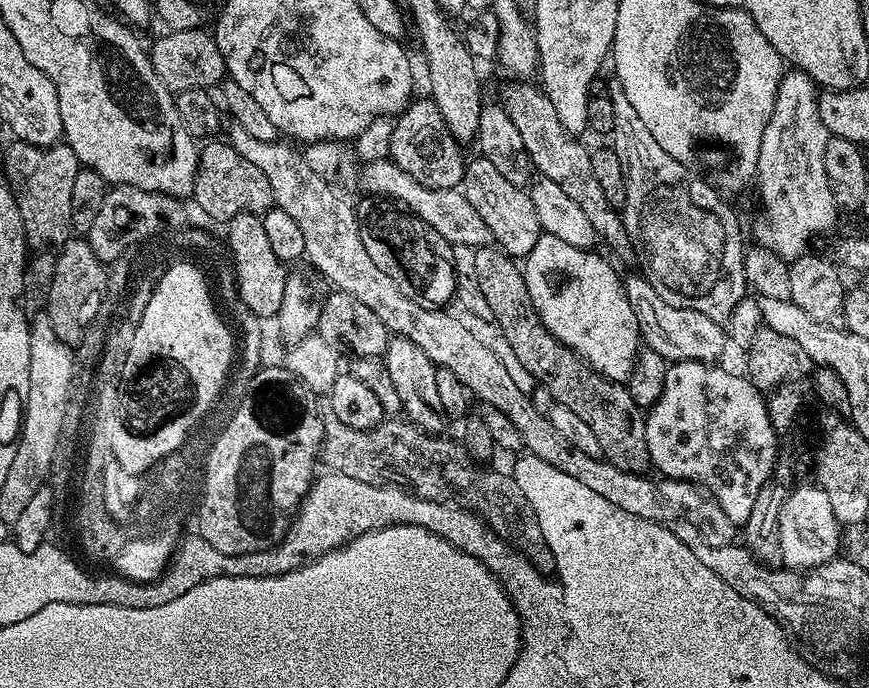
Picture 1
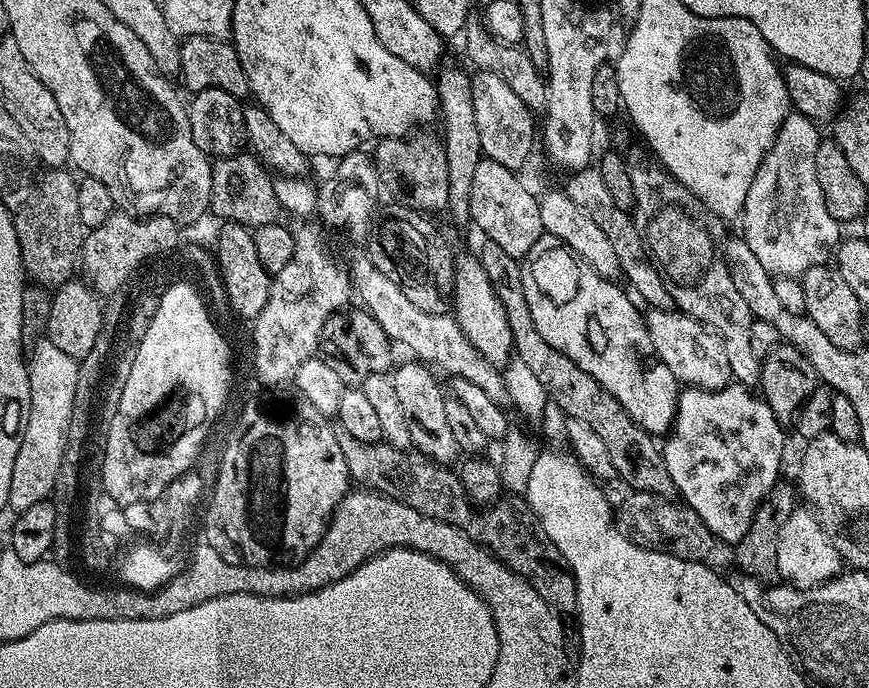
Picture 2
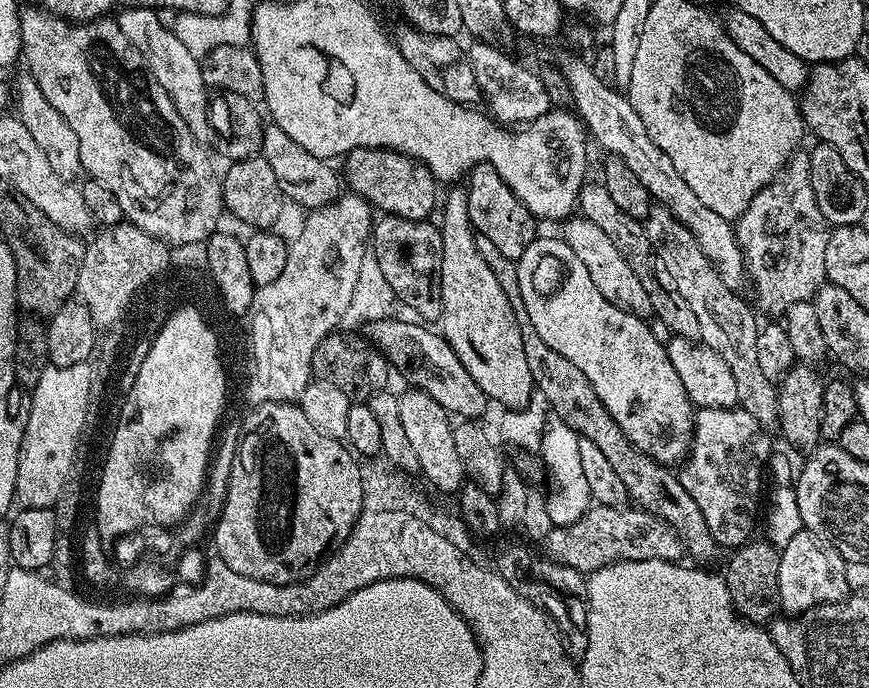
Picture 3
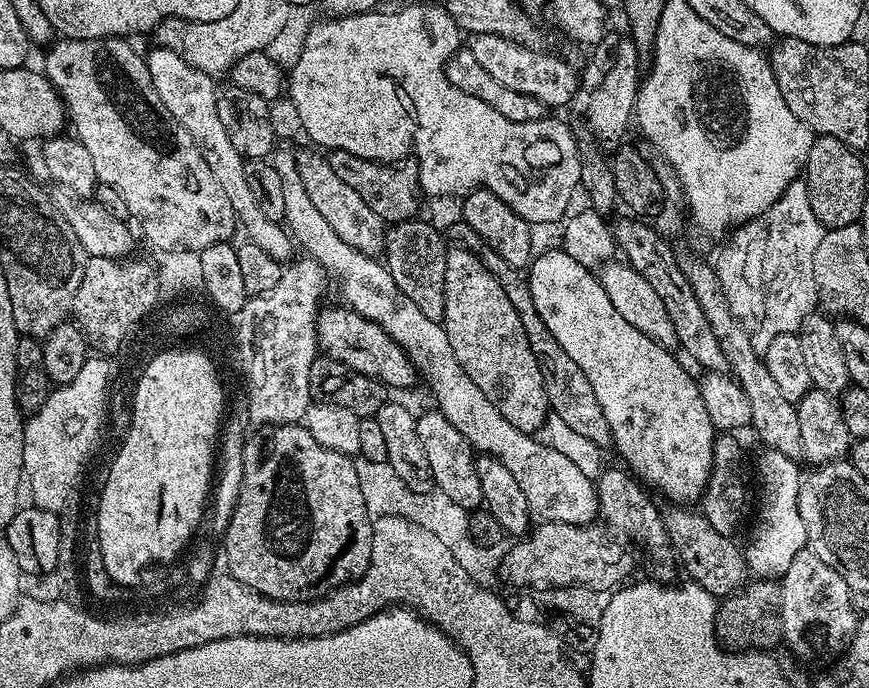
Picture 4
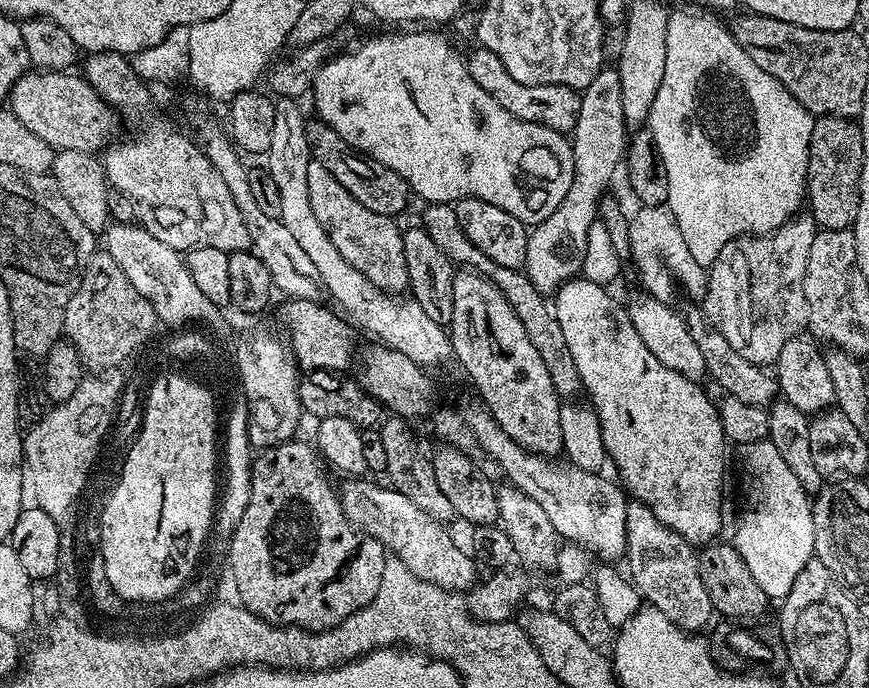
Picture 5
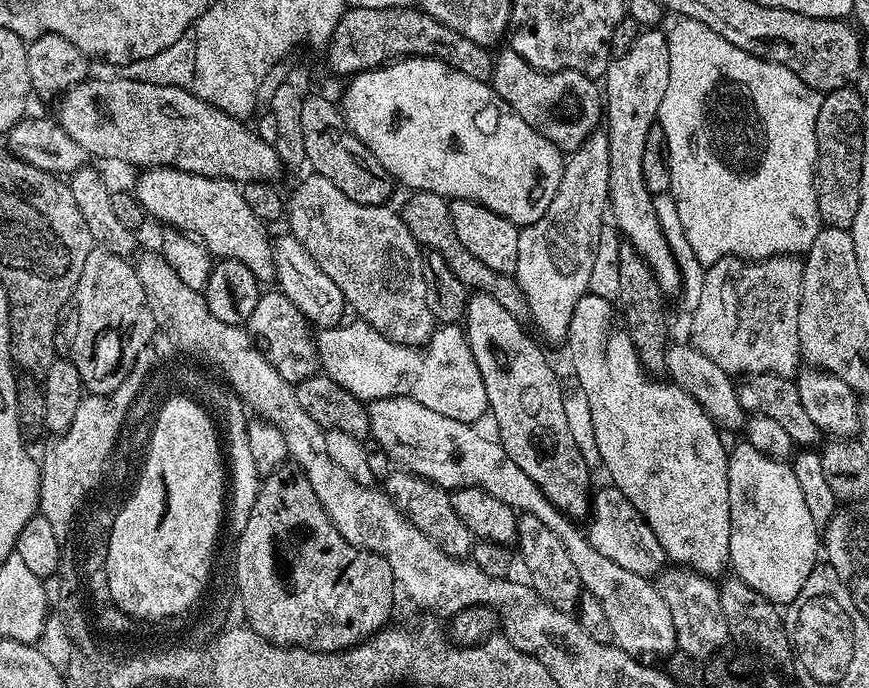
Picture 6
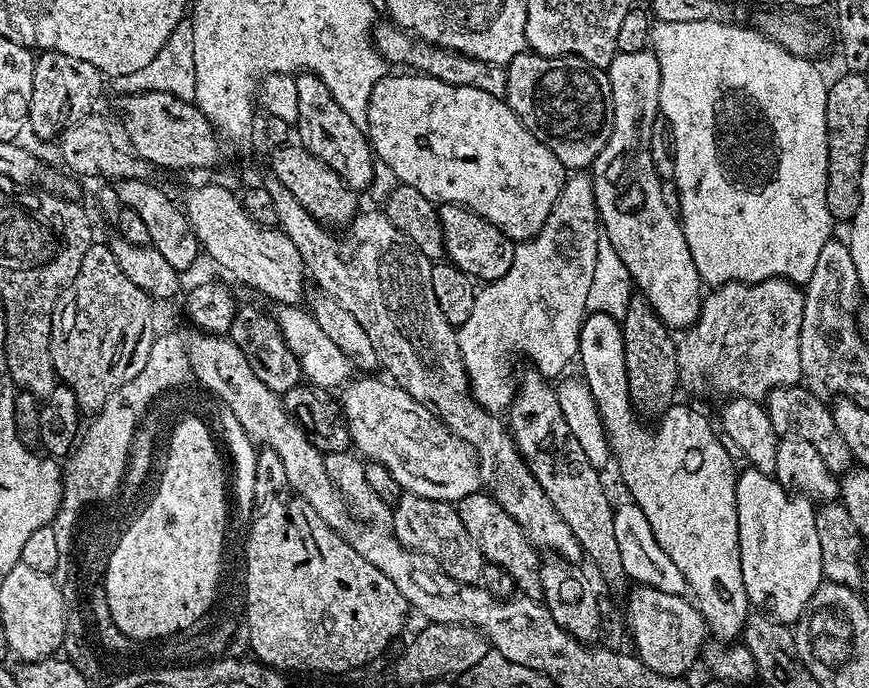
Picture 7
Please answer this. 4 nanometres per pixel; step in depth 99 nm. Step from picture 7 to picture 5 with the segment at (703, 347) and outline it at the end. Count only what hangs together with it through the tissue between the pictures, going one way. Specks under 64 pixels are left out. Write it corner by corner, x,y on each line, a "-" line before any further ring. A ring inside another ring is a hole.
797,214
778,230
767,232
765,236
739,236
722,246
722,254
714,258
708,271
708,289
702,301
702,311
708,323
724,335
726,342
742,358
751,364
775,365
782,346
805,331
808,323
808,307
804,283
806,282
806,262
810,262
810,246
814,246
817,234
815,220
808,214

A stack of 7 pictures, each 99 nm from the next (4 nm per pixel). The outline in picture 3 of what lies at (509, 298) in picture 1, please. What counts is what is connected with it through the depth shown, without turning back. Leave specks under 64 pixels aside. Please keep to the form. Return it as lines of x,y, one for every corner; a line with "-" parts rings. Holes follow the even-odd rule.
477,235
478,250
482,258
486,258
486,266
494,270
494,278
506,290
506,298
510,298
510,306
514,310
514,318
518,318
518,330
522,330
522,346
526,346
526,362
530,365
530,374
535,391
541,392
546,398
549,409
556,412
570,430
574,430
582,439
590,439
602,450
604,457
611,463
611,468
622,478
628,491
628,499
635,507
645,508
650,514
662,518
680,536
685,553
693,556
693,561
712,560
718,553
718,545
714,542
714,534
710,534
710,526
706,526
706,518
702,518
702,510
698,510
694,498
686,494
686,486
682,486
679,475
671,467
662,466
654,458
642,454
626,434
622,434
622,426
610,418
610,410
602,406
602,398
594,394
594,386
586,379
586,374
562,358
558,350
550,350
546,342
534,330
534,322
530,322
530,314
526,314
526,302
522,302
522,290
518,290
518,270
516,261
506,258
490,242
490,238

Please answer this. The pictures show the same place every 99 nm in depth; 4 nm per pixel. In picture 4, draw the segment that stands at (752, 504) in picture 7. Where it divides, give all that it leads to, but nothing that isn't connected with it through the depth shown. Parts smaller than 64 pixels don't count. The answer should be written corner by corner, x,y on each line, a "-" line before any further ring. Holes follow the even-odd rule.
764,448
756,460
756,476
760,479
760,509
756,512
756,525
752,537
743,545
744,557
749,569
760,578
780,578
808,543
806,522
798,514
798,494
802,479
801,465
778,454
778,450

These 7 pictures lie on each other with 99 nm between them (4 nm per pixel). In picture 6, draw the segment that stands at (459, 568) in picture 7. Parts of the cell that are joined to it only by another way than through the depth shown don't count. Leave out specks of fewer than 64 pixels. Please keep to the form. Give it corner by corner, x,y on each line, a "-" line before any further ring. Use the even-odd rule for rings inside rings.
403,470
391,471
385,477
384,483
386,483
384,491
399,506
401,512
444,553
460,559
465,559
471,553
474,537
462,522
462,518
455,513
452,497
447,489
442,489
429,480

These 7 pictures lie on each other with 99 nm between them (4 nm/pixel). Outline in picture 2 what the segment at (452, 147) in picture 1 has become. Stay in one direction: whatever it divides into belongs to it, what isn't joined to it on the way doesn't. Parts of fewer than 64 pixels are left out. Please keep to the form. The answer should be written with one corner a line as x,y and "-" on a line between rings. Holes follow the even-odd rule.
416,130
409,136
385,136
377,139
376,152
371,153
376,163
376,173
385,189
393,188
400,192
405,205
421,214
441,212
448,207
450,192
450,170
446,166
444,141
432,130

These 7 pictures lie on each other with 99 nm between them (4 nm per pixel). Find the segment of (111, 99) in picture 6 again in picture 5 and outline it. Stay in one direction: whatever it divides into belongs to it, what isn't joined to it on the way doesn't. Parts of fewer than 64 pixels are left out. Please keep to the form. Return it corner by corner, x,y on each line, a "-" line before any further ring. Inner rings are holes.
68,70
25,72
12,87
10,110
26,130
34,130
34,134
53,150
82,150
96,154
109,147
116,120
118,124
118,113
88,85
83,75
72,74

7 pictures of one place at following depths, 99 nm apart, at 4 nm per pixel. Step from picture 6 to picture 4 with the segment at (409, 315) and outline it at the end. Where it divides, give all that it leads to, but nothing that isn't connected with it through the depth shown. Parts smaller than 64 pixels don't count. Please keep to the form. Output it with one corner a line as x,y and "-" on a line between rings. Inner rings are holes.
319,151
316,152
296,152
298,174
302,177
302,187
306,189
310,202
314,202
318,214
330,222
334,234
338,234
346,246
354,246
354,250
367,256
379,257
384,250
386,222
378,218
378,214
374,214
374,210
370,210
370,206
366,206
366,202
362,202
362,198
358,198
358,194
354,194
354,190
350,190
338,174
334,174
334,170
330,170
327,159

